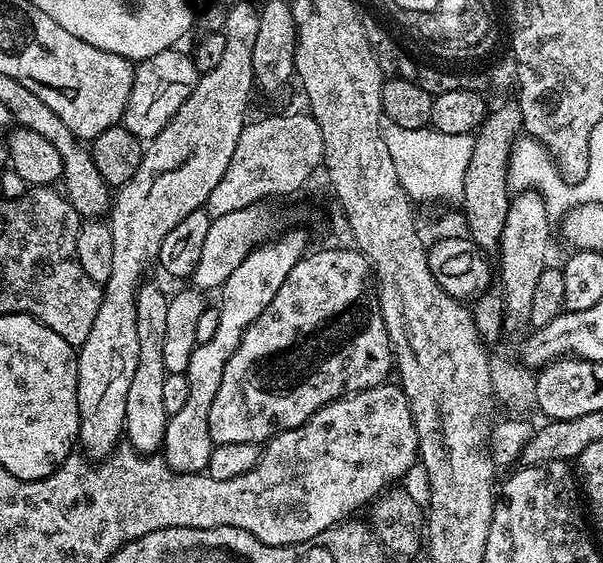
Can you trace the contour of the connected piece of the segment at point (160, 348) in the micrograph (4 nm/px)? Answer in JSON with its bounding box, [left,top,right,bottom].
[123,280,169,456]

